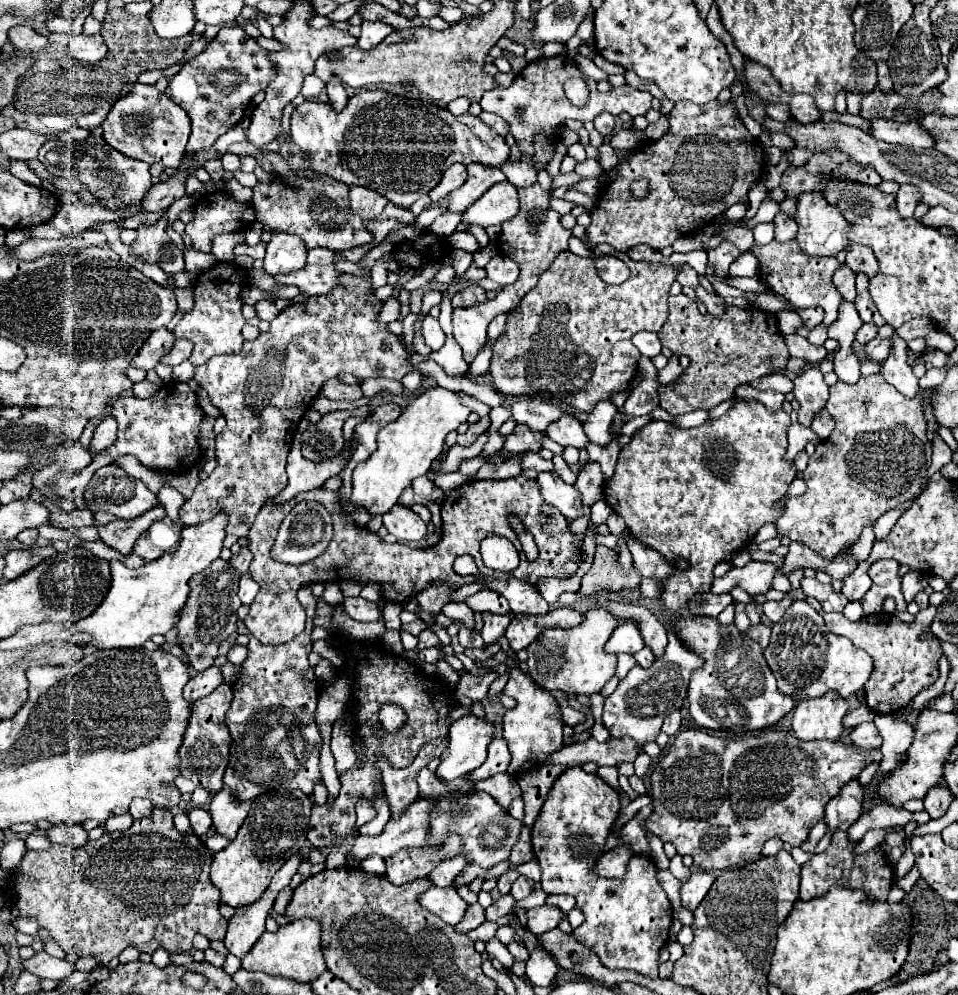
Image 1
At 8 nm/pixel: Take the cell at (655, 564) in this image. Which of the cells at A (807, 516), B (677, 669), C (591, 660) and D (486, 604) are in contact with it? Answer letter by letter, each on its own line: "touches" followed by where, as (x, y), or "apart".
A: apart
B: apart
C: apart
D: apart

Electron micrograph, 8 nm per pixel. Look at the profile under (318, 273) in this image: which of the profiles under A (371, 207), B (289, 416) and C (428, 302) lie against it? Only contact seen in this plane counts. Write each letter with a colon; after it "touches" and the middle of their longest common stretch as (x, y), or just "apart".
A: apart
B: touches (326, 294)
C: apart

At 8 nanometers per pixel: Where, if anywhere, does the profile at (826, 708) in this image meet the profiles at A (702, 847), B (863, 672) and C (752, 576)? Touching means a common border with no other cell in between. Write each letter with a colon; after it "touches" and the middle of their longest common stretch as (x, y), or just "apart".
A: touches (812, 740)
B: touches (822, 695)
C: apart

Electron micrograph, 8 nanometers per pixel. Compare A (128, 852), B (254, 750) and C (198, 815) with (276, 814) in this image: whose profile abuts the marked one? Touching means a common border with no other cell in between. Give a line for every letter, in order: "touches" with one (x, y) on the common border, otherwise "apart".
A: touches (212, 882)
B: touches (283, 790)
C: apart

